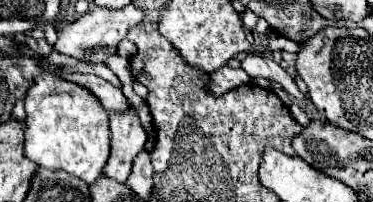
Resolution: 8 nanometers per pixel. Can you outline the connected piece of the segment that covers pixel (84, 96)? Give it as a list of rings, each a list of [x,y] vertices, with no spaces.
[[[43,73],[35,77],[27,91],[25,111],[25,155],[31,161],[51,171],[63,169],[89,185],[101,177],[109,159],[111,131],[107,127],[107,111],[103,111],[99,99],[95,99],[91,91],[59,75]]]

